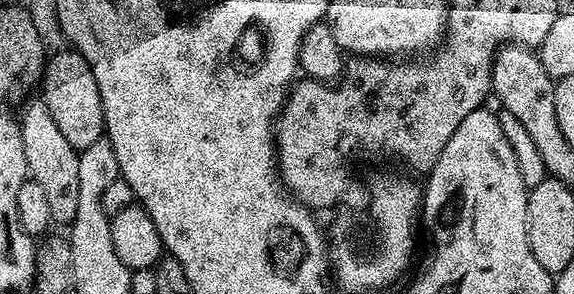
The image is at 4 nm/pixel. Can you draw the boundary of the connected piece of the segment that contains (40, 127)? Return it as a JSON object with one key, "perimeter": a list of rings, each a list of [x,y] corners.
{"perimeter":[[[28,100],[22,106],[22,108],[24,107],[23,114],[18,114],[17,117],[21,127],[21,143],[25,147],[27,175],[30,180],[41,183],[41,187],[45,187],[52,222],[70,223],[77,215],[79,153],[73,147],[69,147],[69,142],[65,140],[65,135],[61,135],[57,123],[53,123],[53,115],[49,115],[49,107],[45,107],[43,100],[30,101]]]}

